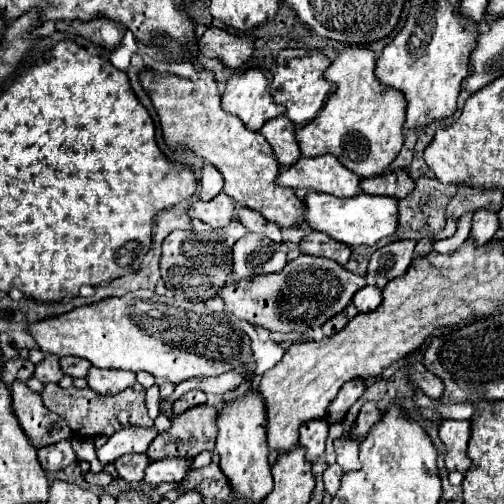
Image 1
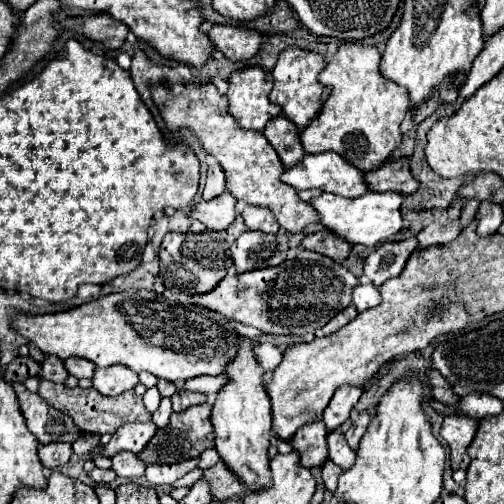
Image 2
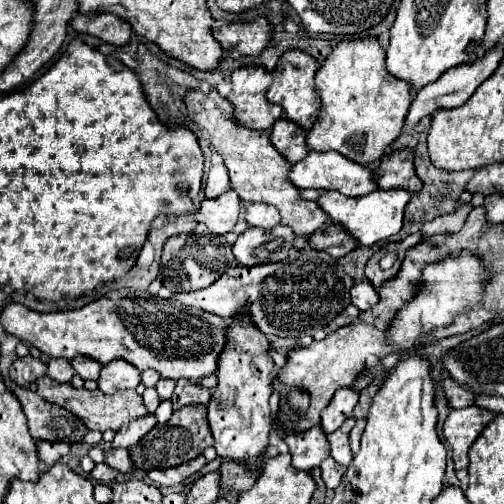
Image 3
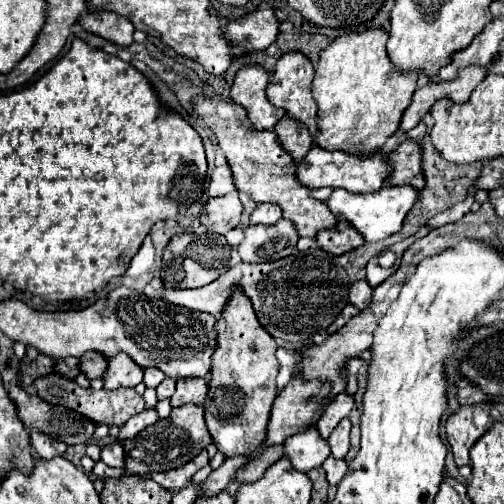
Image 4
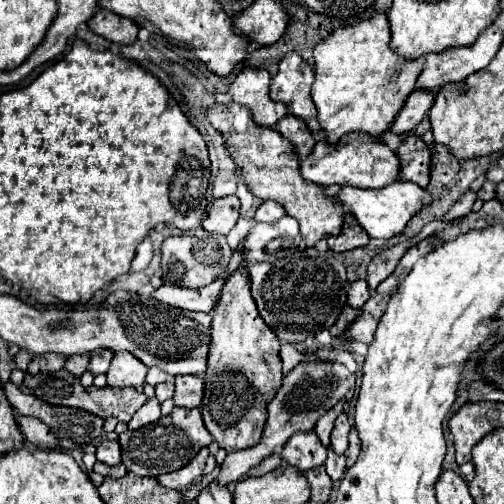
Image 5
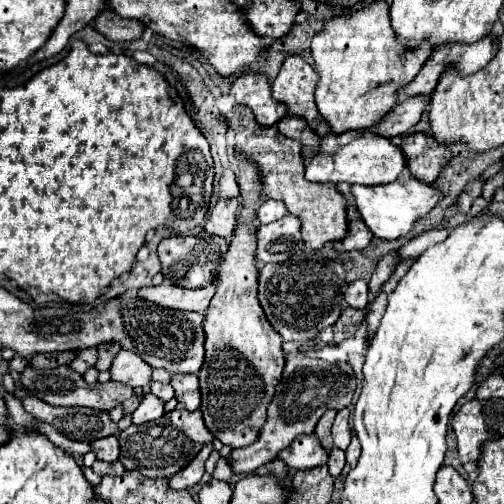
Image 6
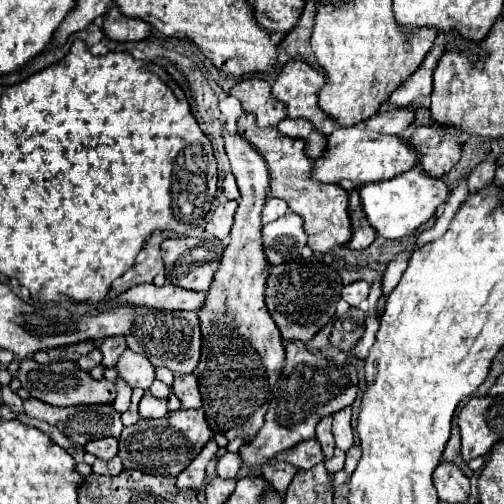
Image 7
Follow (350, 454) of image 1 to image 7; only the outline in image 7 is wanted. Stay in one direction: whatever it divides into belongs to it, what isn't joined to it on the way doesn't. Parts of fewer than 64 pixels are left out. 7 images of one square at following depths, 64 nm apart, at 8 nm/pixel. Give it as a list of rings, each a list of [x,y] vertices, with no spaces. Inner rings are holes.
[[[344,408],[340,412],[334,414],[334,424],[332,424],[332,434],[336,440],[336,446],[340,450],[348,450],[354,444],[354,434],[352,434],[352,426],[350,426],[350,418],[352,418],[352,408]]]

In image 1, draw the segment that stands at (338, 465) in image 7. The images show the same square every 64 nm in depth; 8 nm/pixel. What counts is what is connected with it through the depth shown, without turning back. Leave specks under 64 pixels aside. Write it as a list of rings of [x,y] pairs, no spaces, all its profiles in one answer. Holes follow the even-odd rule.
[[[332,464],[326,472],[324,472],[324,484],[326,484],[326,492],[330,496],[336,496],[338,488],[340,488],[340,480],[342,480],[344,470],[338,464]]]

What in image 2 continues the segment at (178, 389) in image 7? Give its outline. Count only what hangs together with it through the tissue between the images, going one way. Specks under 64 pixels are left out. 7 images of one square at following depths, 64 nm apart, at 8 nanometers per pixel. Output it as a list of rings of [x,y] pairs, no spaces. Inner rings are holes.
[[[176,392],[172,396],[172,410],[174,412],[182,412],[190,406],[196,406],[196,404],[204,404],[206,402],[206,394],[200,394],[200,392]]]

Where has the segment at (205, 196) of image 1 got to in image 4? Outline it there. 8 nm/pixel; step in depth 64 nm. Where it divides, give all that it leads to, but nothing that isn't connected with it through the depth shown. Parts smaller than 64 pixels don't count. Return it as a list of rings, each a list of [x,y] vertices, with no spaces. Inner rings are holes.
[[[216,166],[210,174],[208,180],[208,188],[206,194],[208,196],[222,196],[234,190],[234,180],[232,180],[232,172],[228,166]]]

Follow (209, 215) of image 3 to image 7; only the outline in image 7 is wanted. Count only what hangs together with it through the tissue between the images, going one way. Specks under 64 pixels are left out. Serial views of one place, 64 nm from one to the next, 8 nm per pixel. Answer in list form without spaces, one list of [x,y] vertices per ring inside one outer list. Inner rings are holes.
[[[228,200],[228,202],[218,204],[218,208],[214,210],[214,216],[212,216],[210,222],[206,224],[206,230],[208,230],[214,238],[226,240],[228,234],[230,234],[232,224],[234,224],[234,212],[236,212],[236,208],[238,208],[238,202],[236,202],[236,200]]]

